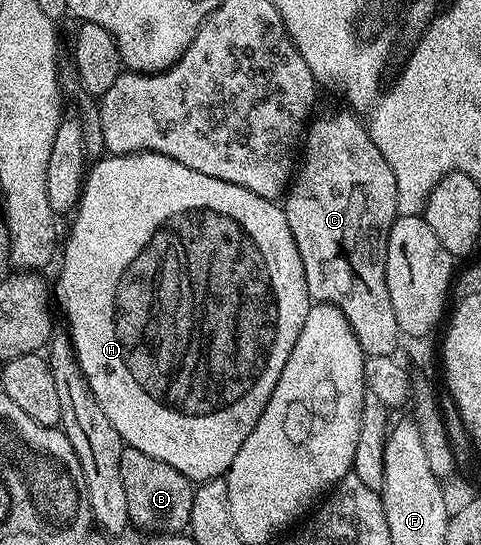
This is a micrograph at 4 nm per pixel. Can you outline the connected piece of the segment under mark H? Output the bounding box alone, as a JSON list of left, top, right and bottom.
[56,151,312,482]

